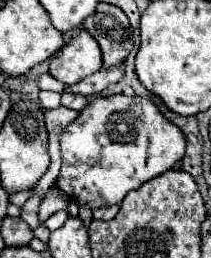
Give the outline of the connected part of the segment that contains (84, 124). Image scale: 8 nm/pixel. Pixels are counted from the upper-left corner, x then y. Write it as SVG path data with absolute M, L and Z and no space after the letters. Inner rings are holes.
M115 94L109 98L97 98L87 108L81 110L79 118L65 128L61 134L61 172L57 178L57 186L69 196L75 198L79 204L89 204L93 210L99 206L111 206L121 204L121 200L127 196L127 192L137 190L143 182L161 176L163 172L177 166L177 162L185 154L185 134L169 122L153 100L149 98L127 98L123 94Z

